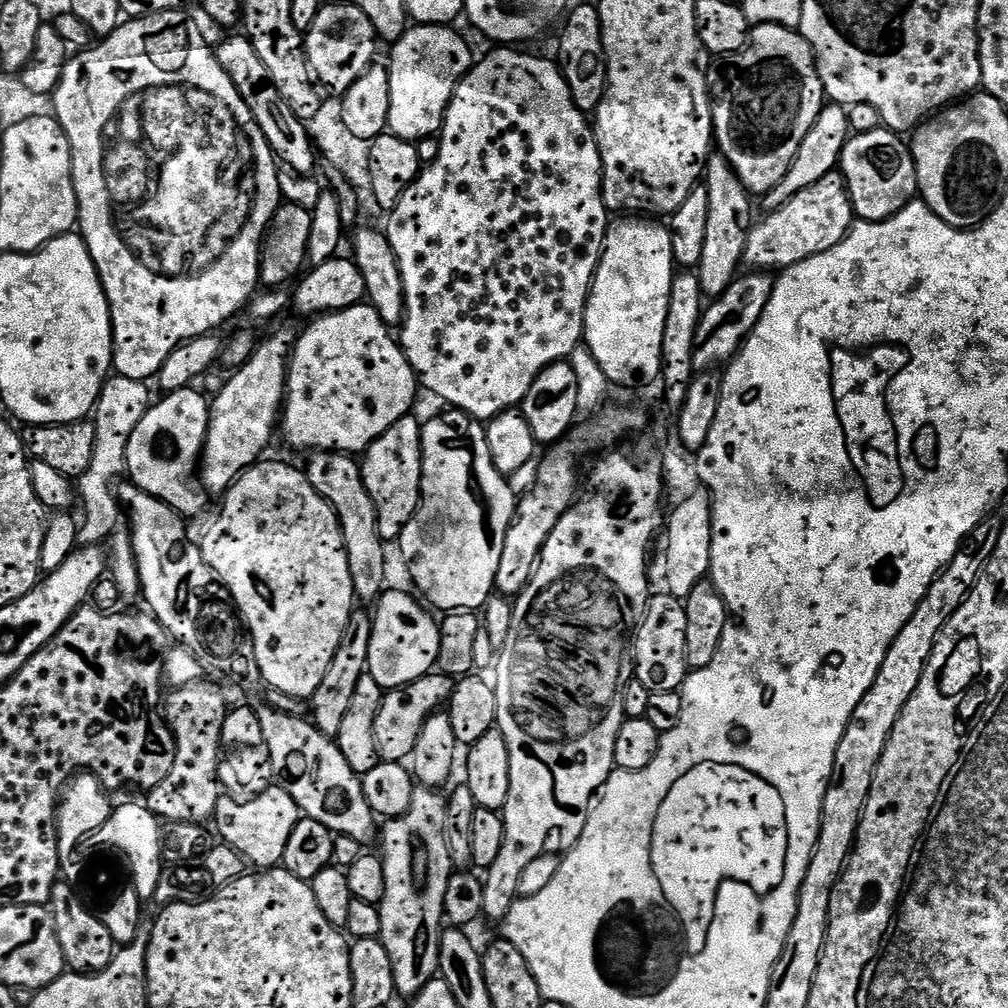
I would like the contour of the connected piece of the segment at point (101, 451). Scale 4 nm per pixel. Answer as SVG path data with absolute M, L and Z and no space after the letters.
M115 374L109 375L104 381L91 417L94 426L94 458L90 458L86 474L78 477L78 500L84 503L84 520L82 516L76 529L77 545L103 545L121 527L122 509L116 487L126 472L126 446L130 446L130 434L134 434L134 426L146 418L154 400L148 387L143 380Z

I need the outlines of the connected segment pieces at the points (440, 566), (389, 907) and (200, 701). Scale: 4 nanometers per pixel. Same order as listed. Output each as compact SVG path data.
M444 410L441 416L433 420L424 420L420 430L420 449L422 450L422 474L420 475L420 505L414 514L414 518L402 530L398 547L404 564L408 567L408 576L416 583L416 588L436 608L441 608L441 613L471 612L483 609L489 596L493 595L496 575L498 574L498 562L502 558L502 542L506 542L506 530L512 527L512 520L516 516L518 503L517 493L508 485L508 477L503 476L494 466L494 458L490 458L490 446L488 445L488 433L485 425L479 420L474 420L459 410Z
M420 786L410 798L406 814L393 816L383 825L378 844L384 847L386 894L379 904L382 930L378 939L394 966L397 997L411 998L440 971L440 933L445 923L446 886L454 871L446 850L447 799L435 788Z
M208 678L195 680L181 688L172 688L169 693L162 700L162 715L176 740L174 766L170 774L166 774L166 778L162 778L162 782L147 793L146 807L164 822L207 825L215 817L216 803L222 795L219 780L222 761L220 739L222 722L226 722L230 703L224 697L223 690L211 684Z

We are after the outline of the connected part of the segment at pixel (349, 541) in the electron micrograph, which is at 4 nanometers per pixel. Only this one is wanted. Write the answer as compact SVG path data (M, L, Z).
M314 452L307 457L306 475L309 482L326 498L326 502L336 512L342 526L342 538L346 546L346 558L350 562L350 578L354 582L357 601L376 602L386 588L384 579L388 576L388 564L384 561L385 541L380 539L378 530L378 510L374 498L364 485L364 474L359 463L356 464L346 452Z

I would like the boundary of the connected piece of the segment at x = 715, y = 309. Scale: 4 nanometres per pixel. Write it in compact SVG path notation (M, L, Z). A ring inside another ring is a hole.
M745 271L737 275L723 294L715 297L705 307L698 322L698 330L694 334L692 366L696 372L719 369L719 364L727 365L740 351L740 347L752 333L754 326L758 326L758 318L762 318L762 310L766 310L766 302L770 302L773 283L773 277L767 271Z

